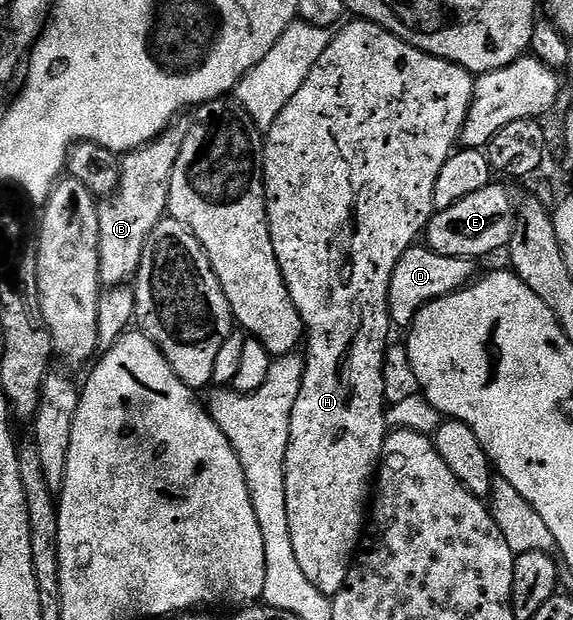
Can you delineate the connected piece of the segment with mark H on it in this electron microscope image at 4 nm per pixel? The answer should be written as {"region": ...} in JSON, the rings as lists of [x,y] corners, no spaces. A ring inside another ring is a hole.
{"region":[[[353,20],[346,30],[338,29],[333,35],[331,44],[323,56],[319,56],[319,64],[311,68],[311,76],[303,80],[303,88],[291,96],[291,104],[279,112],[275,124],[267,132],[265,142],[265,218],[269,222],[271,244],[275,248],[275,260],[279,260],[279,268],[283,272],[283,280],[291,292],[291,300],[305,326],[309,354],[304,355],[305,371],[299,388],[299,396],[295,400],[295,408],[291,408],[291,428],[289,443],[285,457],[285,491],[287,492],[287,524],[291,524],[291,548],[295,548],[295,556],[299,560],[299,568],[303,568],[303,576],[319,588],[319,592],[327,595],[338,594],[345,586],[349,575],[349,567],[359,550],[363,531],[367,526],[367,507],[371,502],[371,487],[382,459],[383,444],[387,427],[385,424],[385,349],[388,348],[391,319],[389,317],[389,289],[391,276],[395,272],[395,264],[422,237],[423,231],[433,219],[433,193],[435,180],[439,180],[439,172],[443,172],[443,164],[455,152],[461,137],[461,130],[469,115],[473,103],[474,75],[453,62],[431,56],[411,44],[407,44],[399,36],[387,32],[374,22]]]}

